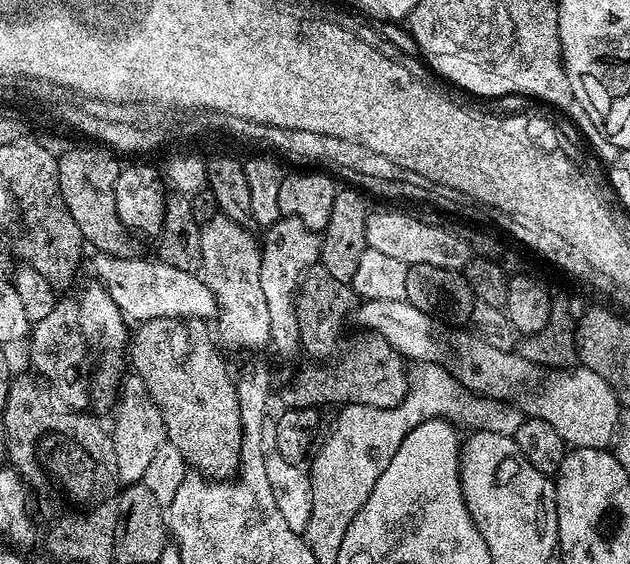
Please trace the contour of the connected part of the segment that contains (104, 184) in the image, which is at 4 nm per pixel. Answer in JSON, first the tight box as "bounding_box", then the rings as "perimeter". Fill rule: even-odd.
{"bounding_box":[58,146,129,253],"perimeter":[[[92,146],[96,147],[72,147],[64,156],[59,156],[58,185],[62,201],[70,209],[70,217],[74,217],[74,225],[78,225],[85,244],[93,243],[104,253],[120,253],[125,250],[129,235],[116,208],[116,182],[122,163],[107,146]]]}

